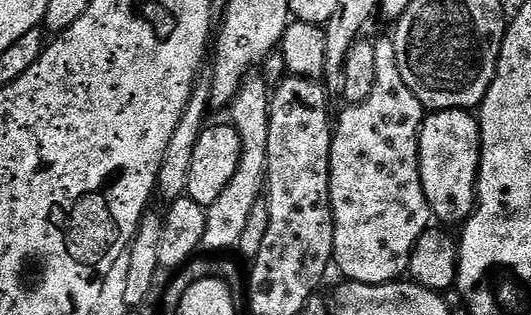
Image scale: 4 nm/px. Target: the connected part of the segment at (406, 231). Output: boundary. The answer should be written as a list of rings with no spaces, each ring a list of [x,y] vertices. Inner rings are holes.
[[[376,40],[374,45],[373,90],[365,100],[349,103],[345,112],[338,116],[330,150],[330,202],[334,218],[332,258],[335,267],[340,267],[344,278],[353,284],[390,284],[399,281],[409,271],[411,252],[419,236],[430,227],[433,219],[420,177],[420,127],[424,125],[426,109],[402,80],[394,40]]]

